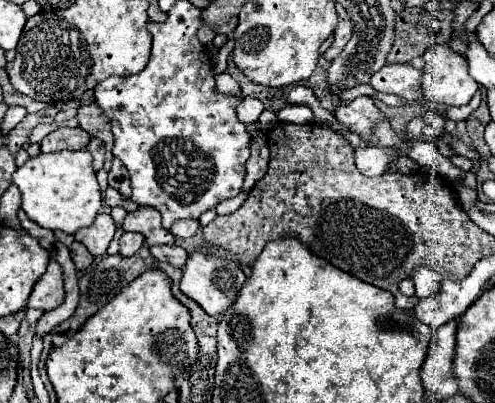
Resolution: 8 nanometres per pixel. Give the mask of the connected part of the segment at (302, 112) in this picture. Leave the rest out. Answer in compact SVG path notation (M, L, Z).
M294 103L294 105L288 105L282 111L278 111L278 119L282 123L310 123L310 121L314 121L314 115L312 115L310 107Z

